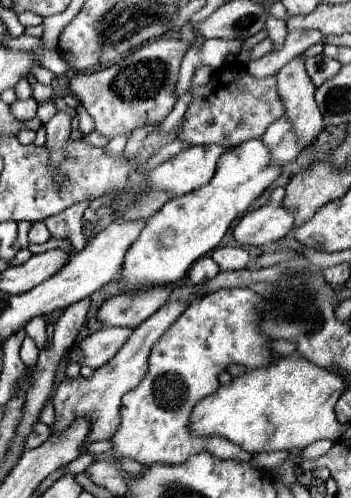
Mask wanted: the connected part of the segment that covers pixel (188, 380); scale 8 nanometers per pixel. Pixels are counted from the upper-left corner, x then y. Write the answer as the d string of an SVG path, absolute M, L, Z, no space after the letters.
M218 289L196 299L178 317L178 321L154 343L144 379L122 397L120 425L110 437L112 455L116 459L132 459L142 465L178 465L192 455L206 451L220 459L250 461L246 451L226 439L194 437L188 431L188 419L194 405L218 389L218 375L226 371L228 365L238 363L248 369L260 369L280 357L270 351L272 339L260 329L262 315L258 305L262 301L264 297L252 289Z

